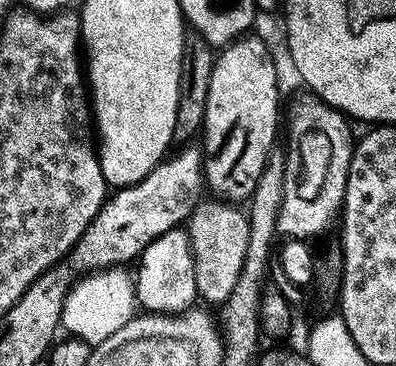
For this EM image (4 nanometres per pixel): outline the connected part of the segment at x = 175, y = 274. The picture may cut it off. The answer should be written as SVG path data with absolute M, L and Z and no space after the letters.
M184 227L167 230L151 246L141 251L135 271L135 300L149 314L180 314L192 307L198 299L195 282L195 262L189 241L189 233Z

